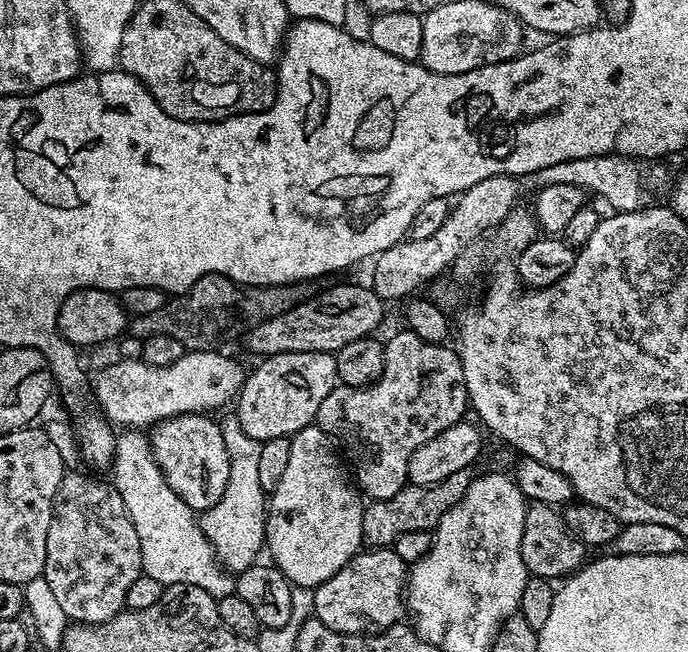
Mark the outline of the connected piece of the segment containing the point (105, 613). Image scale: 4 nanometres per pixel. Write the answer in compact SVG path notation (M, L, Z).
M80 470L69 471L62 478L58 486L58 494L52 503L52 517L50 518L50 534L46 534L46 562L43 576L50 586L50 594L54 594L54 602L58 602L60 616L78 624L97 624L114 618L118 613L125 611L126 590L130 590L134 578L142 575L142 550L138 546L138 534L134 531L134 522L130 522L130 514L126 514L126 502L122 502L122 494L113 488L107 479L95 480L92 476L83 476Z

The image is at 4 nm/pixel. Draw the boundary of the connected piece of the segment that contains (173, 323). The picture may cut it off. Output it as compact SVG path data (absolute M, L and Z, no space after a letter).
M203 275L190 291L179 293L165 301L161 309L131 317L126 334L143 341L159 332L168 333L181 342L187 351L213 351L239 333L241 335L247 328L278 317L279 314L292 310L302 302L332 289L337 283L337 277L331 275L278 286L250 287L235 283L225 275Z

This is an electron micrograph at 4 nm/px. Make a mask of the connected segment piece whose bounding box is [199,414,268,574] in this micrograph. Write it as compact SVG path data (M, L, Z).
M228 414L225 420L219 421L224 431L226 454L230 458L230 478L226 482L226 494L218 498L212 508L199 517L202 530L208 541L214 546L216 557L220 563L233 574L245 572L251 564L257 563L256 556L265 547L264 523L268 520L266 511L266 494L258 479L259 449L261 441L250 438L246 430L242 430L240 419Z

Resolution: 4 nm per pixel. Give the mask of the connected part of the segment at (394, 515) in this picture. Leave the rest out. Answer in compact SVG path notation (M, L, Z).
M472 468L458 470L458 474L450 474L441 484L431 484L429 488L423 488L411 482L404 485L394 498L382 498L373 500L365 507L362 518L362 534L364 544L368 548L390 548L395 545L402 534L410 534L410 530L426 530L432 532L437 522L466 494L470 486L474 472Z

